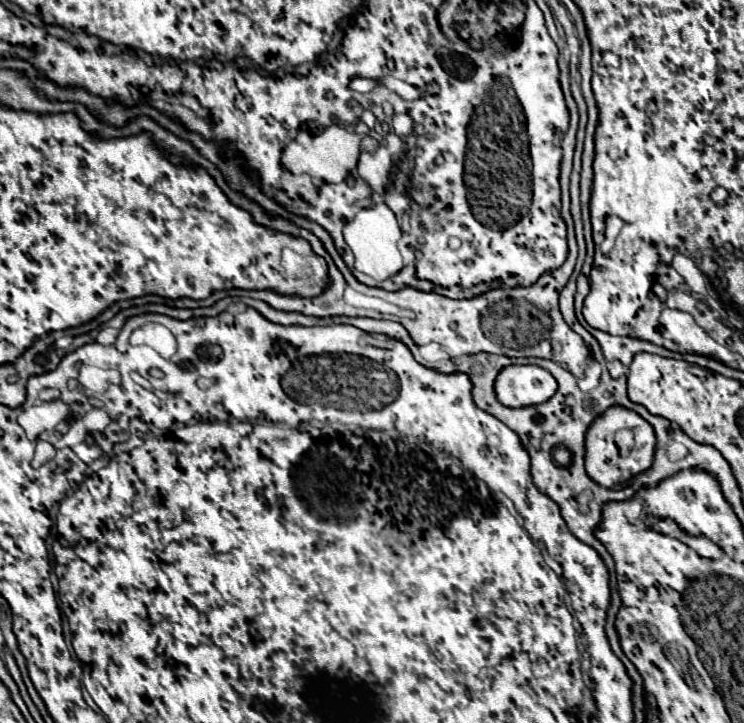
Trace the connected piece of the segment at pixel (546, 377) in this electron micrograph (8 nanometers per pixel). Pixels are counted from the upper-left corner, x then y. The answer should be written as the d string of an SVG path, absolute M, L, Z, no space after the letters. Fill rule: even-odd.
M506 366L494 380L494 392L500 404L508 408L536 406L550 400L556 392L554 376L540 366Z

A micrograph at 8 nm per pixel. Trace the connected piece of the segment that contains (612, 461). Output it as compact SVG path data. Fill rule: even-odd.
M612 406L604 414L600 414L586 430L586 454L584 454L586 472L594 482L598 482L604 488L622 488L628 480L632 480L632 476L652 466L654 450L656 450L656 436L652 432L652 426L636 412L624 406ZM624 428L630 428L634 432L634 448L628 456L622 456L620 448L614 442L614 434Z

